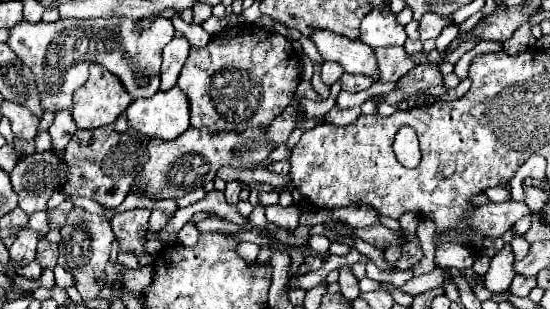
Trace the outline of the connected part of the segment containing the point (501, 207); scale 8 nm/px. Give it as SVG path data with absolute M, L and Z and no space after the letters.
M508 200L502 204L484 204L472 212L472 220L468 218L468 228L472 234L486 236L486 238L500 238L504 232L512 228L512 224L530 214L524 202Z

